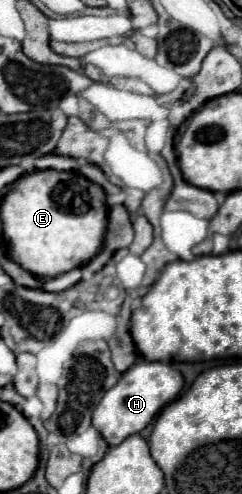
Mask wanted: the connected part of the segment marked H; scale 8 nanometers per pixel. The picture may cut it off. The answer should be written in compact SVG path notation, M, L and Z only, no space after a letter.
M139 360L133 364L129 370L123 372L119 382L105 392L103 400L95 406L93 412L93 428L105 438L109 446L119 446L127 436L139 434L143 428L151 424L151 420L167 406L179 392L183 390L185 380L179 370L175 370L169 364L163 362L149 362L149 360Z

